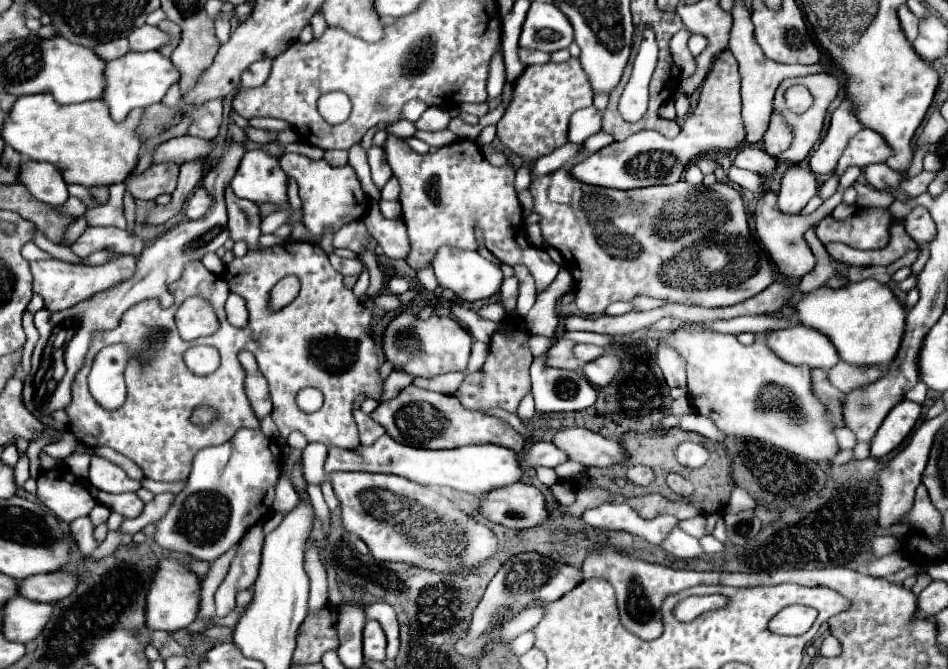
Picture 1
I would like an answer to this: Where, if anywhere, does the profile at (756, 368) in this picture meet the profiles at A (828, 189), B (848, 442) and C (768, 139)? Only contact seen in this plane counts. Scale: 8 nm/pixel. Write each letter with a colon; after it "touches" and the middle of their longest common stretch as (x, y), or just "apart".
A: apart
B: touches (835, 438)
C: apart

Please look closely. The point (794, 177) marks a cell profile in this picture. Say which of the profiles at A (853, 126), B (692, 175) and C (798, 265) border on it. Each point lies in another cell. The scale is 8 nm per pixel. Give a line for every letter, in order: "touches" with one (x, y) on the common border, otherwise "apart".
A: touches (810, 170)
B: apart
C: touches (782, 211)

